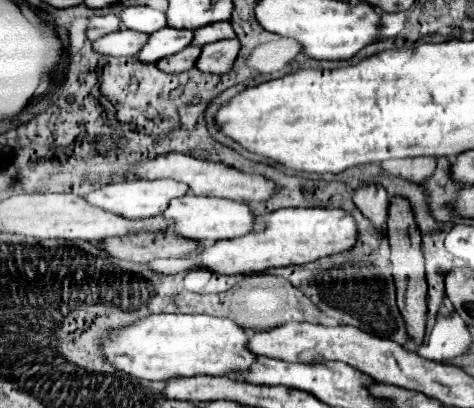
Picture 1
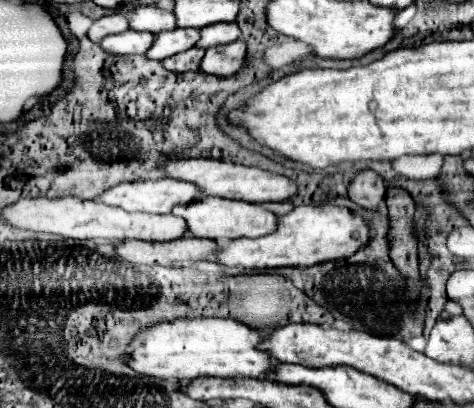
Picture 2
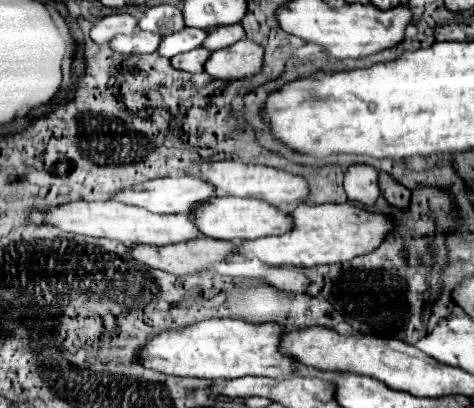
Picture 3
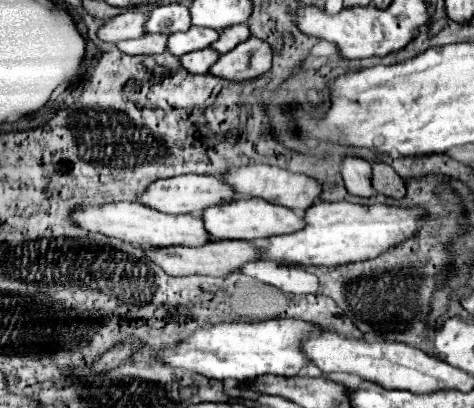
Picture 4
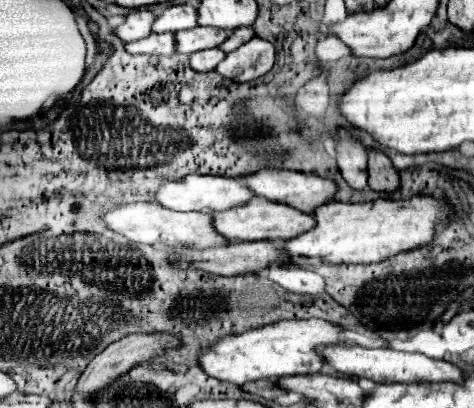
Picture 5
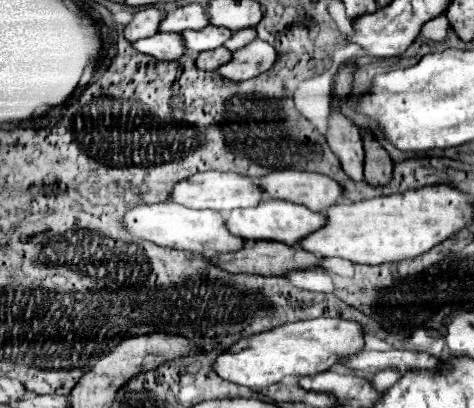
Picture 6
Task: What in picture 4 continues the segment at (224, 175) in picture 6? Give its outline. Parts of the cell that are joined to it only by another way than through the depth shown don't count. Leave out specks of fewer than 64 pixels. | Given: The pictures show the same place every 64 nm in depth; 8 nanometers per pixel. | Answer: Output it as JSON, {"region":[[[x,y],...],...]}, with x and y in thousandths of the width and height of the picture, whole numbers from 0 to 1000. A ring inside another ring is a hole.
{"region":[[[388,426],[388,431],[367,431],[367,436],[321,446],[304,471],[295,471],[287,480],[287,495],[304,500],[304,505],[312,505],[321,515],[350,520],[350,525],[426,525],[435,510],[481,495],[489,485],[498,485],[498,471],[489,461],[481,461],[456,431]]]}

